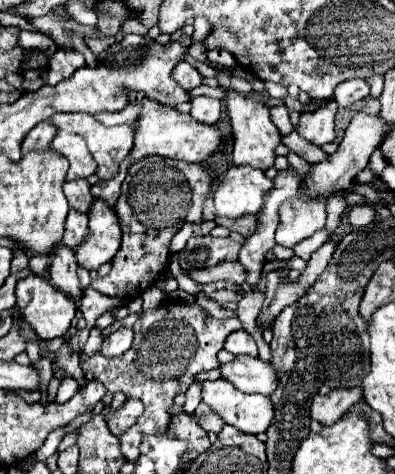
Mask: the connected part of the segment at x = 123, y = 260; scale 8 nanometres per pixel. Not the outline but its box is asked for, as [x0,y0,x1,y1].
[91,156,211,300]

